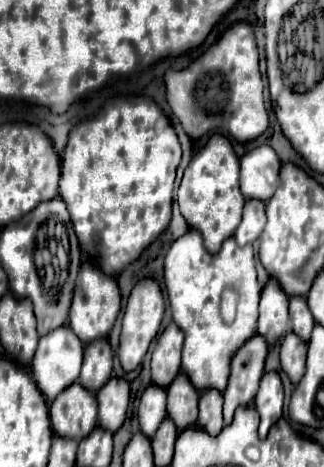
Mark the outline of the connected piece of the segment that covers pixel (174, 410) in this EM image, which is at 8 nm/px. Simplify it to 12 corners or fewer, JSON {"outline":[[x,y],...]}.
{"outline":[[185,373],[167,387],[179,431],[197,423],[199,391]]}

